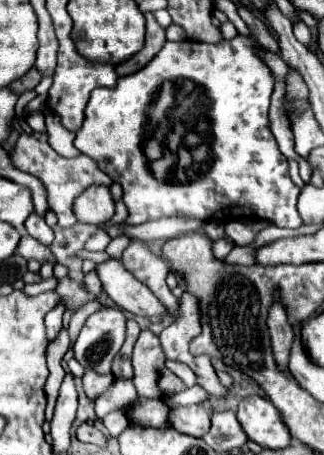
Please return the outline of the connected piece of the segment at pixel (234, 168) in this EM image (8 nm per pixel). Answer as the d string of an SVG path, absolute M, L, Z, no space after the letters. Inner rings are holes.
M237 35L229 41L221 41L217 45L207 45L201 41L167 41L163 49L145 65L143 69L119 77L115 89L99 87L91 93L91 101L85 107L85 121L81 129L77 131L75 137L75 147L97 159L99 167L117 183L123 187L123 201L129 209L129 217L107 229L109 235L121 237L123 229L127 225L141 225L153 219L161 219L163 215L175 215L175 213L185 213L189 217L199 217L205 221L233 221L243 217L259 217L267 219L277 227L301 227L303 219L297 211L297 197L299 197L299 187L291 181L289 169L287 169L287 157L279 151L279 145L269 129L269 99L273 93L273 75L271 69L257 57L255 49L257 39L247 39L243 35ZM183 85L191 85L183 99L189 99L189 115L193 119L191 125L191 137L187 141L187 149L193 149L195 157L203 157L207 161L207 153L211 153L211 165L199 173L199 177L191 177L191 181L185 183L169 183L169 181L159 181L153 177L147 165L147 157L143 157L143 125L147 125L147 109L155 99L155 93L159 89L165 89L173 95L179 91Z

